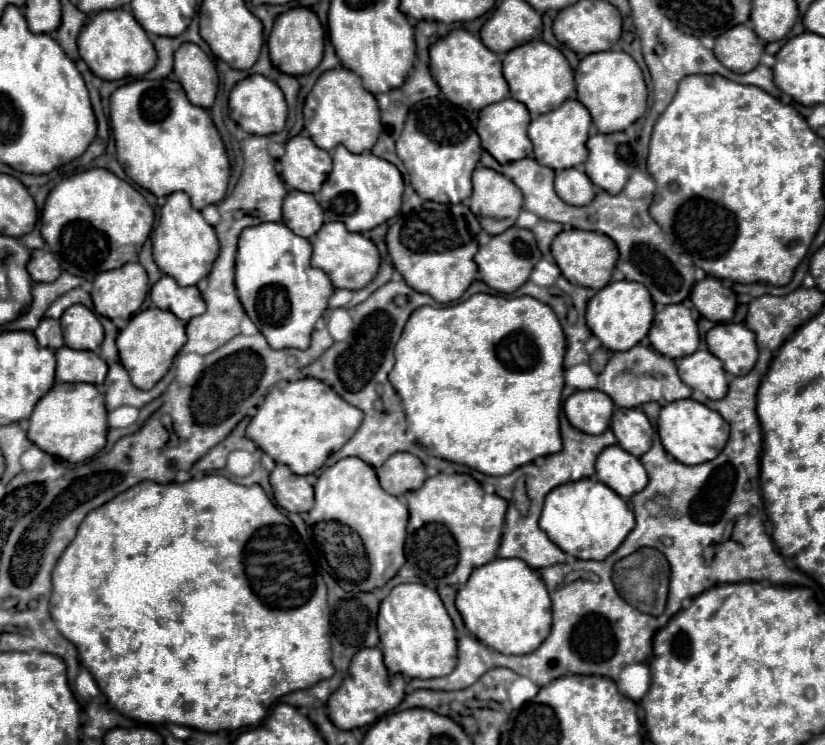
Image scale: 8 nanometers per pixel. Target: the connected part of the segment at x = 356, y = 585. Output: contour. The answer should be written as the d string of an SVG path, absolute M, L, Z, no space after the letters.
M344 457L336 465L324 469L314 485L314 493L314 507L304 515L304 521L312 525L314 537L334 569L338 585L346 591L384 587L406 561L406 505L398 497L388 495L380 487L374 469L358 457Z

